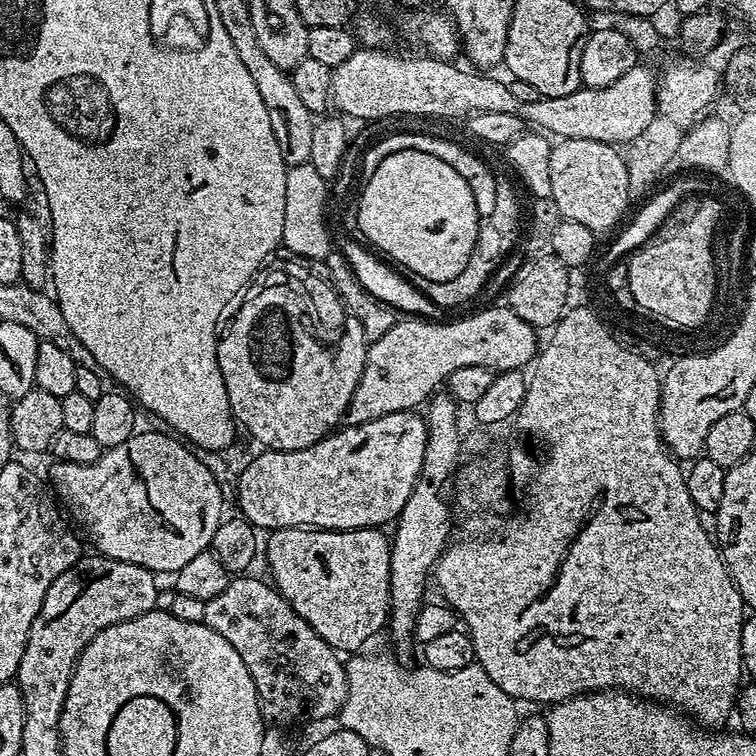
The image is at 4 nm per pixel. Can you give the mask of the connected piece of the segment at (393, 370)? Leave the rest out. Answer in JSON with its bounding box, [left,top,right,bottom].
[346,306,538,425]

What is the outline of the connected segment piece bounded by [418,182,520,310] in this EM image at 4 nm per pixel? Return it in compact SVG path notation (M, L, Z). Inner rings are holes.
M506 182L498 183L498 198L494 198L494 211L480 221L478 238L474 250L470 254L470 262L466 262L466 270L458 274L458 278L450 278L446 282L420 280L421 292L433 300L441 310L456 308L459 304L468 304L488 284L488 279L496 272L496 267L508 256L508 251L516 244L516 235L520 232L520 204Z

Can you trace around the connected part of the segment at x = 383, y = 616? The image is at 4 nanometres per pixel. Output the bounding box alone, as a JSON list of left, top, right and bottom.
[268,528,392,654]

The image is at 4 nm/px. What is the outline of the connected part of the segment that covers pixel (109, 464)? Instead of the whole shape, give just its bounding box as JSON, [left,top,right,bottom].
[48,430,224,574]

